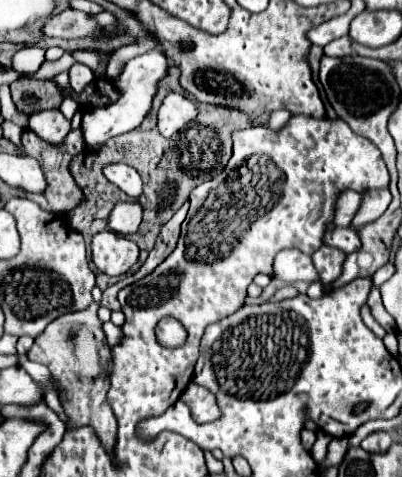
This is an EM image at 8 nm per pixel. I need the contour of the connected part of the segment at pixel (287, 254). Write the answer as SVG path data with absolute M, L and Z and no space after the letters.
M286 249L276 255L274 279L284 281L284 283L296 283L296 281L316 283L316 281L320 281L312 259L298 249Z

